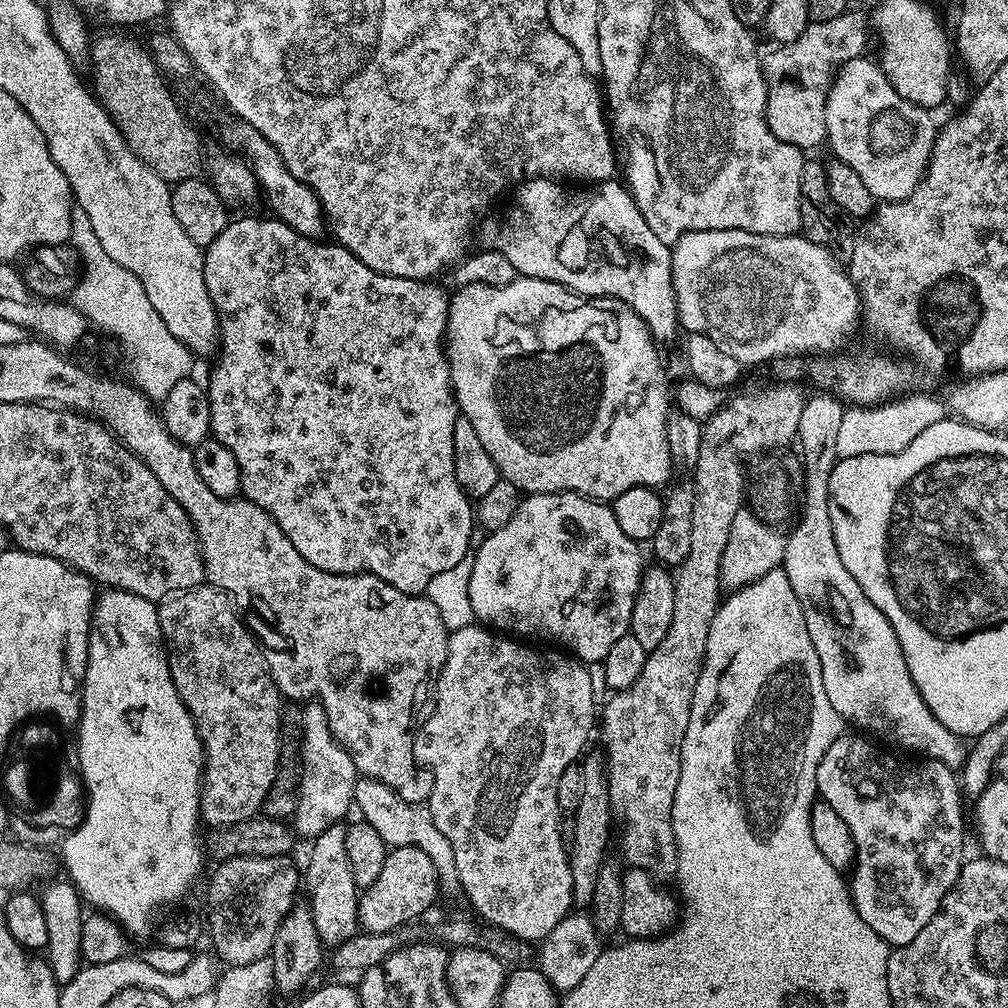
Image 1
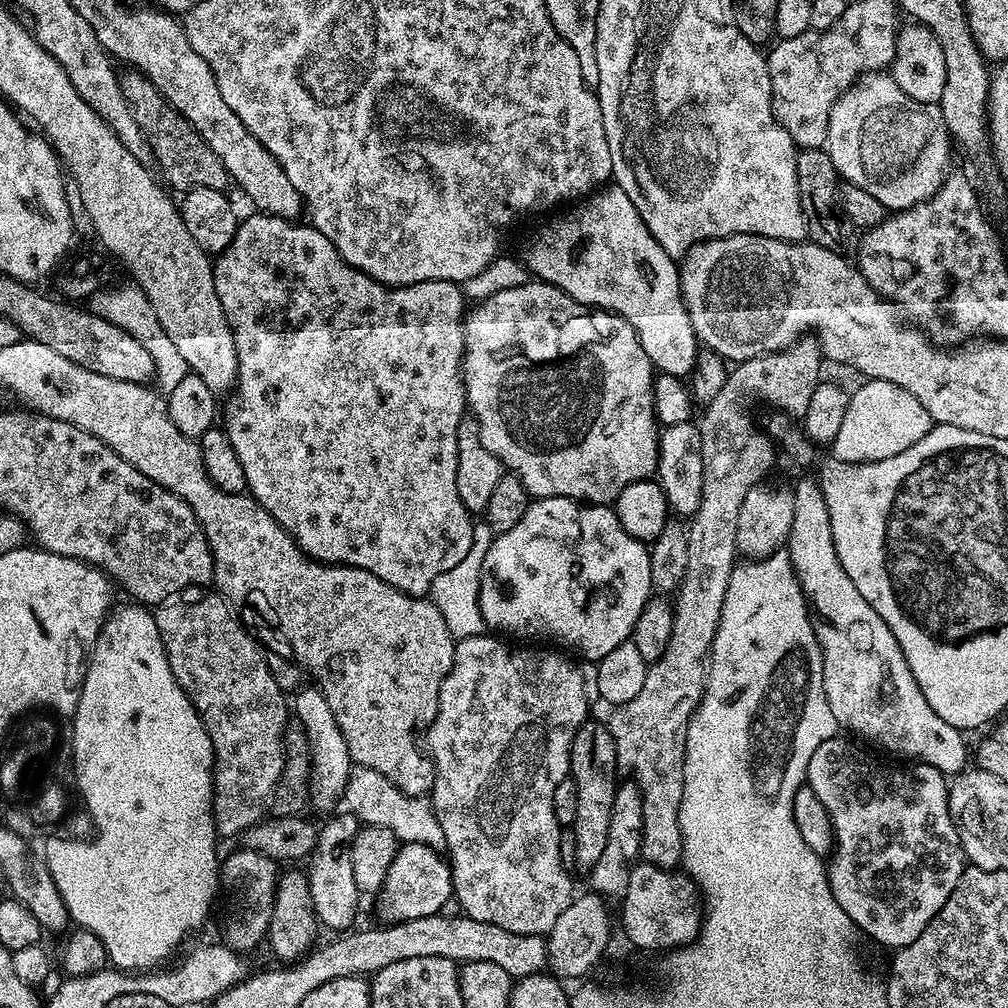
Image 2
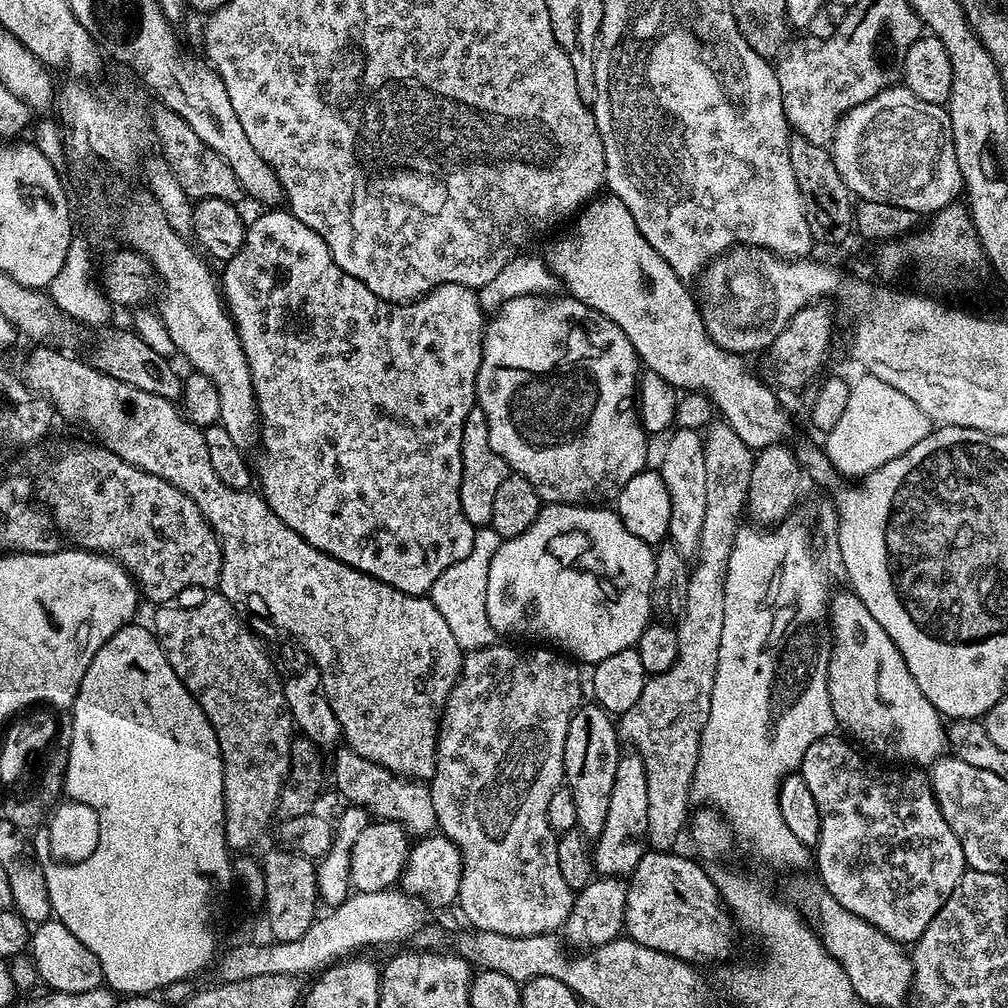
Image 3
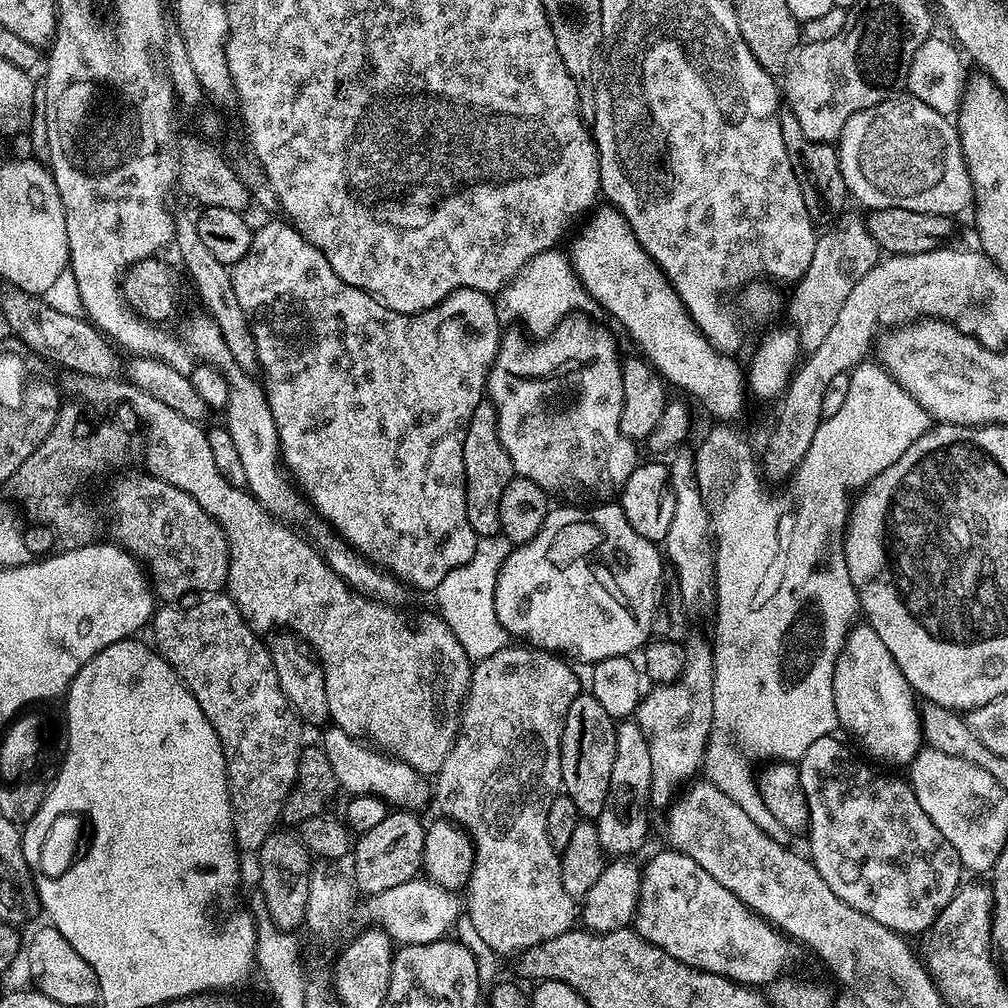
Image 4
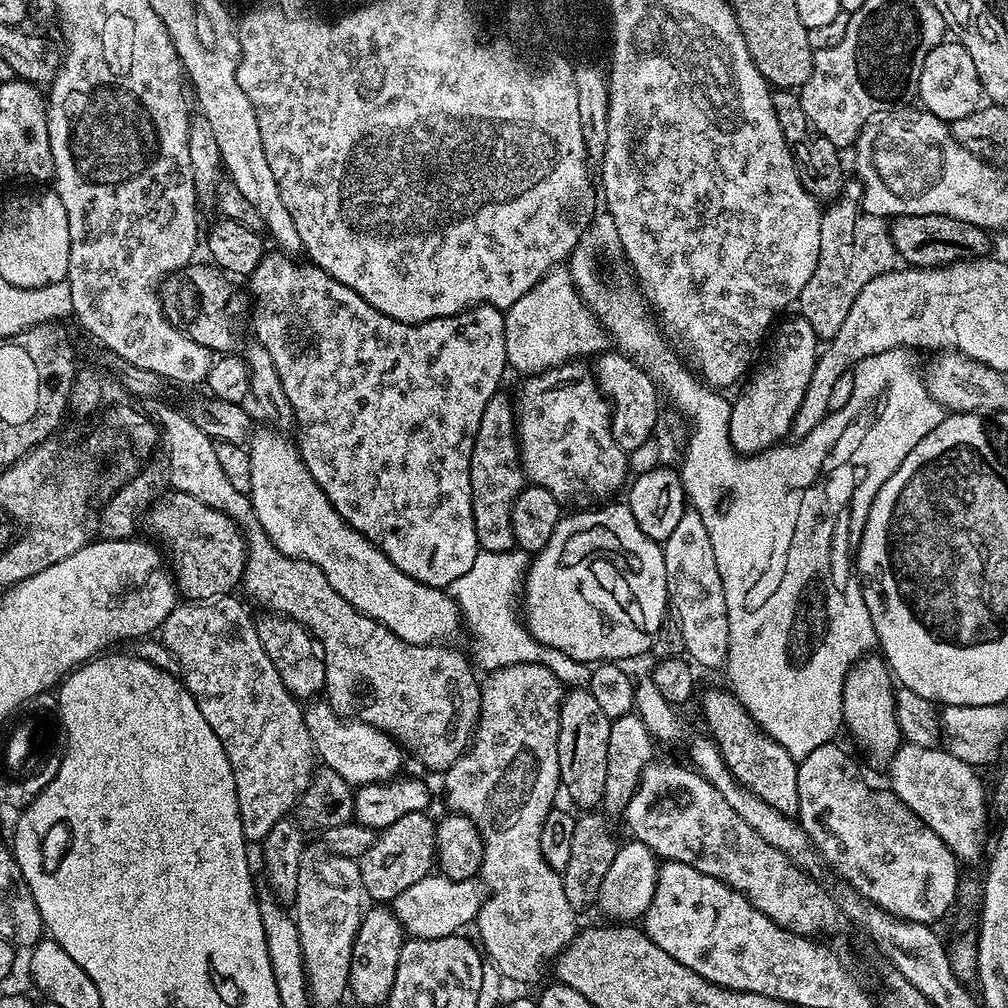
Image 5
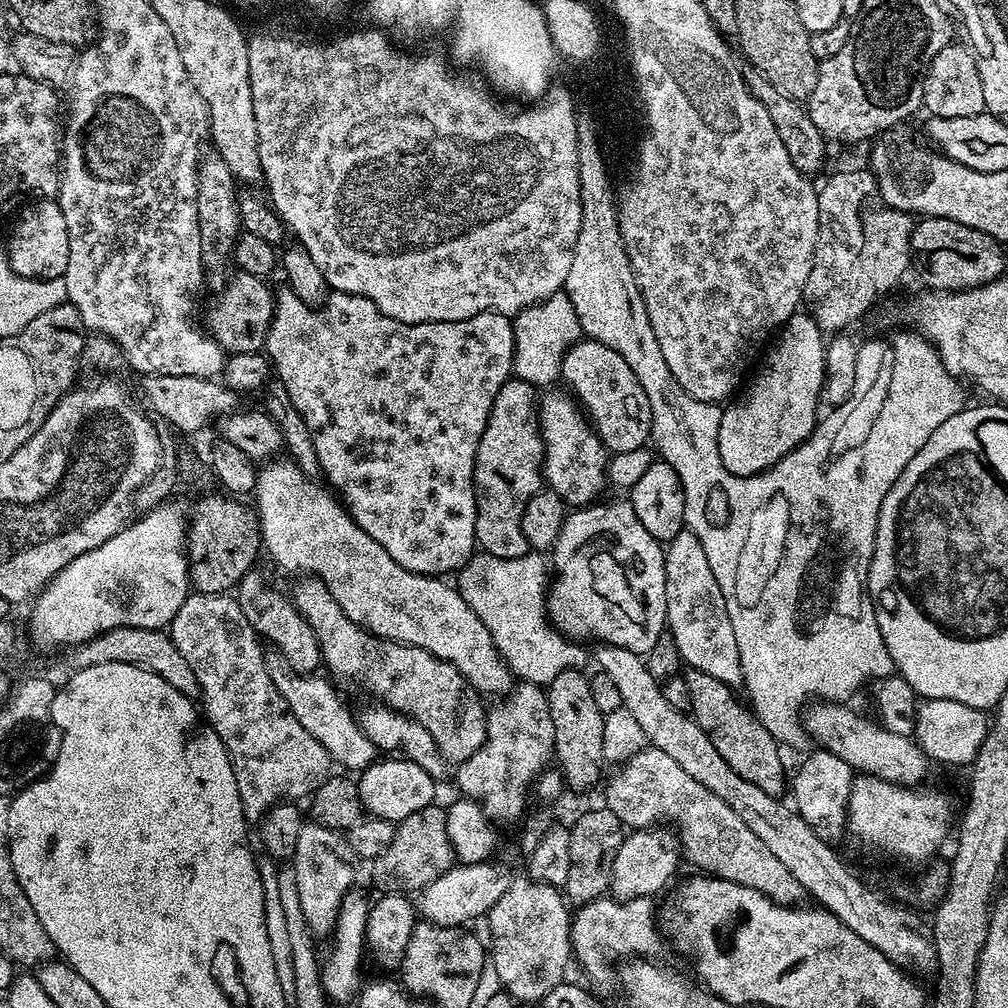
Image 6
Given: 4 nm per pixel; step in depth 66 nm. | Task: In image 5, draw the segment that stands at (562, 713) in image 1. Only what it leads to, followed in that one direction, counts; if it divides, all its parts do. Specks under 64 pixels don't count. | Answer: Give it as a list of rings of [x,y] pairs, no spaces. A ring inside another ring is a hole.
[[[540,663],[493,668],[485,676],[488,677],[485,680],[483,677],[480,684],[480,716],[476,719],[472,742],[442,776],[444,800],[451,811],[470,818],[482,838],[479,879],[487,892],[474,928],[480,931],[483,955],[506,979],[536,984],[578,931],[578,912],[566,899],[566,890],[562,890],[562,875],[542,858],[540,846],[542,822],[546,822],[546,814],[554,806],[552,799],[556,791],[559,793],[562,788],[558,770],[558,722],[565,689],[557,676]]]

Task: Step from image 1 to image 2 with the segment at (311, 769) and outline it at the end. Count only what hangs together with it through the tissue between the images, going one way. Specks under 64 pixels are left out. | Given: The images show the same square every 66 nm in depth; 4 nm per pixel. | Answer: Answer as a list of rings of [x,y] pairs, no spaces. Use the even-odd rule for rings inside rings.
[[[315,686],[304,688],[294,700],[295,719],[302,722],[306,730],[306,738],[310,738],[310,758],[312,759],[312,790],[310,800],[315,804],[332,804],[343,797],[346,782],[353,770],[352,755],[346,746],[346,738],[342,738],[342,730],[338,730],[338,722],[334,722],[334,710],[330,710],[330,702]]]

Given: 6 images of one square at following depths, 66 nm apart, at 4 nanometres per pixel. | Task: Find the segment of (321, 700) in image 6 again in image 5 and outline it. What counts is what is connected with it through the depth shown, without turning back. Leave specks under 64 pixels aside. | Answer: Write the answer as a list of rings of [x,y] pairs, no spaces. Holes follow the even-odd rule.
[[[312,702],[304,708],[306,730],[310,730],[312,748],[323,767],[334,770],[347,784],[381,784],[401,775],[405,753],[401,745],[386,732],[347,716],[340,716],[327,702]]]

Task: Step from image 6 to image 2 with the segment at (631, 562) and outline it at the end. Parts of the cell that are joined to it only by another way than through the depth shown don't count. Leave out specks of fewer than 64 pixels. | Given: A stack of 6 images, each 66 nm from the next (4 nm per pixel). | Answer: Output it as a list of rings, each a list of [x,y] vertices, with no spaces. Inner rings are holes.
[[[555,496],[554,498],[536,498],[531,501],[522,514],[522,519],[510,530],[499,533],[493,539],[490,550],[486,550],[486,562],[482,562],[482,578],[480,579],[480,609],[485,625],[493,633],[503,634],[508,638],[515,638],[520,642],[540,642],[545,640],[545,645],[555,646],[565,653],[577,652],[585,661],[599,662],[614,650],[614,646],[629,643],[634,622],[638,622],[638,614],[646,606],[646,602],[653,595],[654,589],[651,582],[649,549],[641,541],[636,540],[618,522],[615,511],[608,506],[593,506],[570,498]]]

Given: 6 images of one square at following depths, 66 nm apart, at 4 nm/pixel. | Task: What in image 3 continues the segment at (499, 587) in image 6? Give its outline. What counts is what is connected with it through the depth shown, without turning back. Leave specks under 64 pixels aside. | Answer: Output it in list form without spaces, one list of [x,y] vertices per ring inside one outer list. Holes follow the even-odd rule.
[[[491,526],[477,527],[470,554],[466,554],[462,562],[454,562],[450,570],[442,570],[430,593],[434,606],[438,606],[438,614],[442,614],[450,625],[458,646],[465,653],[486,648],[497,639],[496,631],[490,626],[490,618],[486,618],[486,578],[490,574],[490,560],[494,558],[500,542],[499,534]]]

